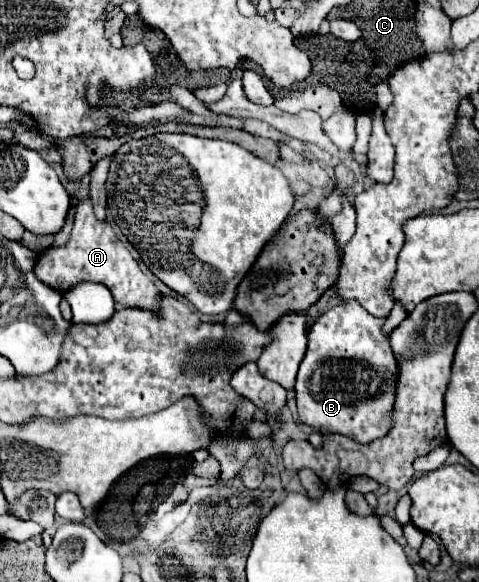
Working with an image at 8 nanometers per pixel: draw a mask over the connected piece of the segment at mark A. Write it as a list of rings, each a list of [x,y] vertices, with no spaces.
[[[81,200],[77,204],[77,216],[73,234],[67,246],[61,248],[49,248],[45,250],[37,260],[37,278],[43,280],[51,288],[69,290],[69,286],[75,286],[79,282],[101,282],[105,284],[115,302],[129,306],[129,308],[147,308],[157,310],[159,308],[159,290],[155,284],[141,272],[135,258],[129,254],[129,250],[117,240],[113,228],[107,222],[99,222],[93,214],[91,200]]]

